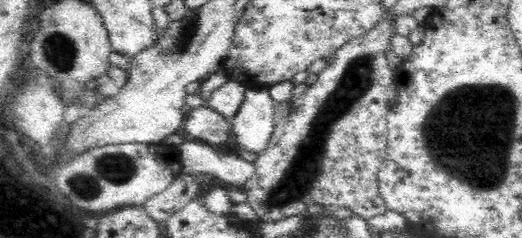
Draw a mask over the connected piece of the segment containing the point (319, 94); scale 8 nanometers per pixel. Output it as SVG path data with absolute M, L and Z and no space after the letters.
M384 20L376 29L369 30L362 36L353 38L350 42L341 46L336 52L330 56L327 65L324 70L321 70L317 75L316 82L310 85L308 90L300 96L293 97L291 105L288 104L276 104L275 112L275 129L268 142L268 146L258 154L256 160L253 162L255 166L255 173L252 178L246 181L244 186L245 201L252 206L256 214L260 219L258 221L275 221L282 220L283 218L290 218L290 216L296 216L297 214L307 215L308 206L310 204L318 203L320 206L330 206L336 208L338 206L351 210L353 214L368 220L369 218L384 214L387 211L386 201L380 197L380 191L378 188L378 172L380 170L380 164L384 162L384 156L386 156L386 144L388 128L386 128L386 114L388 114L388 99L386 99L386 91L388 86L394 84L395 73L390 64L388 64L388 56L386 51L391 44L391 38L396 34L397 22L391 20Z

